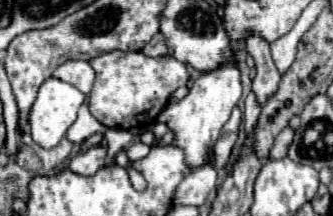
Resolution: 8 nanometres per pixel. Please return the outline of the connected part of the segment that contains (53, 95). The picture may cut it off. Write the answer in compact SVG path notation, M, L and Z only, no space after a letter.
M55 77L47 79L29 113L33 141L45 149L55 147L73 125L83 99L85 95L77 87Z

